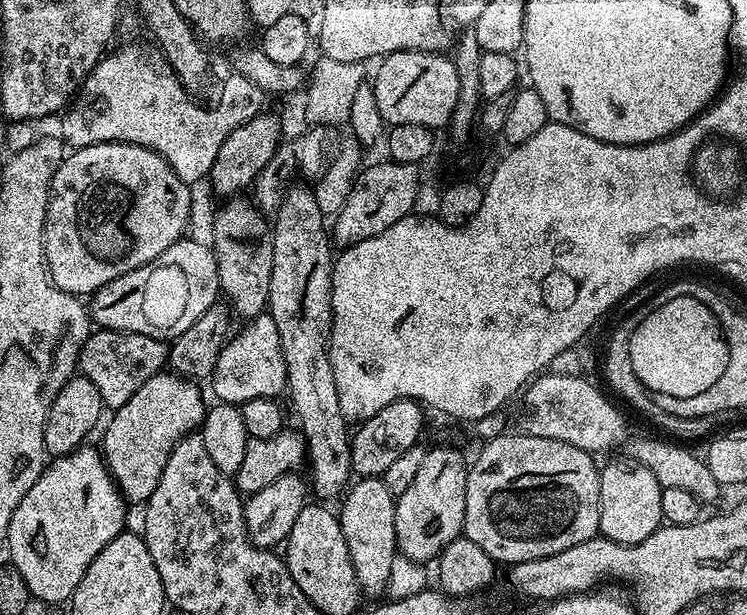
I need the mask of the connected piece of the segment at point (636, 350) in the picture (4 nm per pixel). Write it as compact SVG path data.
M673 298L670 302L657 303L653 312L643 313L638 322L638 330L632 332L630 338L630 366L644 387L652 394L670 394L674 398L694 398L694 394L702 394L702 390L710 390L718 378L722 378L722 370L726 370L728 361L728 343L724 340L724 331L716 320L716 315L698 298Z

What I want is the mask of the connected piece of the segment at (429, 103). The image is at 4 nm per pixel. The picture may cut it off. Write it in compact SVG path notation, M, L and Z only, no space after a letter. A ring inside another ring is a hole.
M409 50L392 52L376 66L376 77L371 77L370 83L385 122L389 125L426 126L433 130L439 130L443 124L444 127L451 125L460 89L455 59L447 60L440 52Z

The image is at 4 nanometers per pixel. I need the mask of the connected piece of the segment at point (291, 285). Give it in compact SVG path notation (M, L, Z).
M289 187L274 216L276 224L274 220L270 228L274 270L270 270L266 312L274 318L274 326L278 326L288 379L286 397L300 419L299 431L304 433L306 464L312 467L311 487L313 484L320 496L339 497L353 470L350 421L342 414L342 402L338 402L338 386L328 358L328 339L332 333L334 244L326 217L318 208L311 187Z

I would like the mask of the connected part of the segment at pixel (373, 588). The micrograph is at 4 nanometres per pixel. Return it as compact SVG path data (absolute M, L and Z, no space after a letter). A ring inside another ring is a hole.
M365 476L355 482L356 485L353 483L343 493L344 505L338 508L342 538L346 538L350 562L354 562L361 593L365 597L376 596L387 589L390 566L394 566L394 558L398 555L394 534L396 497L390 494L390 490L386 490L383 479L375 476Z

